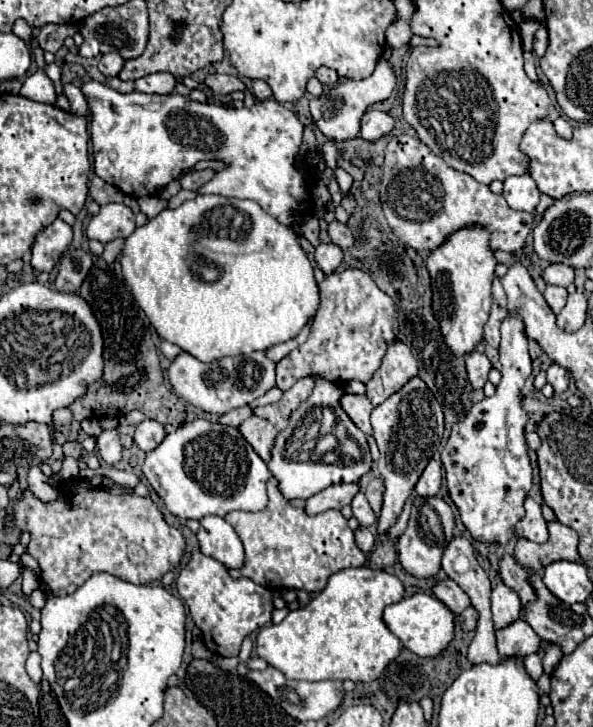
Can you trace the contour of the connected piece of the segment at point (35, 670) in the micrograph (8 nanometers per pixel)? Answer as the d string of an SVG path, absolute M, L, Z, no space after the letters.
M31 652L29 654L29 658L27 658L27 664L25 664L25 668L27 668L27 674L39 684L41 682L41 666L39 666L39 662L41 662L41 656L37 654L37 652Z

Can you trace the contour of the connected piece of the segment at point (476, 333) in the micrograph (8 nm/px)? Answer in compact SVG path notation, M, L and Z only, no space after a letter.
M483 226L457 230L427 258L433 290L433 314L439 322L443 342L457 358L473 352L475 346L483 340L483 326L493 304L491 278L495 276L495 264L497 260L493 252L487 250L487 230L483 230Z

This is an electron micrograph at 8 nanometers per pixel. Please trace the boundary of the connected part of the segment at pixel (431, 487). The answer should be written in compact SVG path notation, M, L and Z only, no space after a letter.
M429 460L427 468L423 470L423 474L419 476L417 484L415 484L415 492L419 496L437 496L441 488L441 464L437 460Z

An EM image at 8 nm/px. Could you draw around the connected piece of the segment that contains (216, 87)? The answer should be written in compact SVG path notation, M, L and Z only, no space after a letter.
M209 74L203 82L207 88L211 88L213 94L231 94L235 90L245 90L243 82L237 76L227 76L227 74Z

